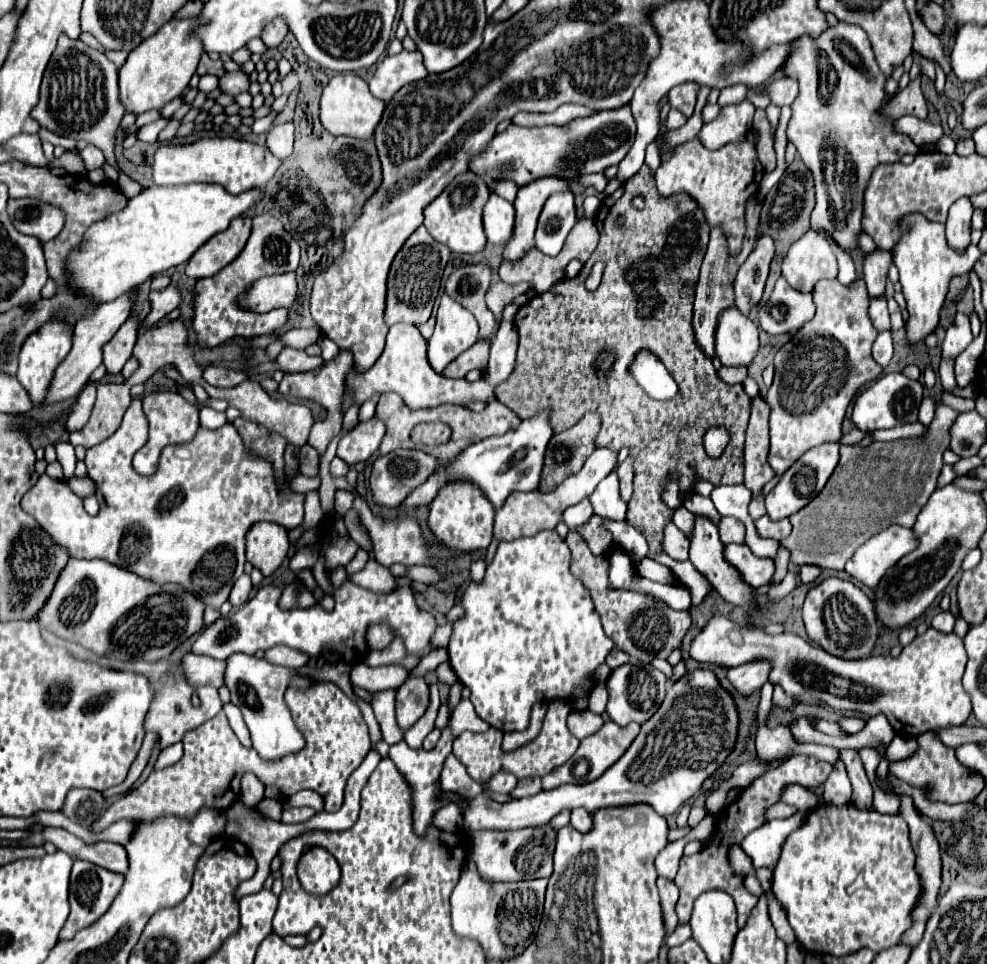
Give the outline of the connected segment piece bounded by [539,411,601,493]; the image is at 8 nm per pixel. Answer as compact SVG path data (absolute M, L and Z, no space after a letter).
M587 411L581 421L563 431L555 433L545 453L545 471L541 475L541 491L549 493L561 485L563 479L577 473L587 457L597 449L595 437L601 429L601 417L595 411Z

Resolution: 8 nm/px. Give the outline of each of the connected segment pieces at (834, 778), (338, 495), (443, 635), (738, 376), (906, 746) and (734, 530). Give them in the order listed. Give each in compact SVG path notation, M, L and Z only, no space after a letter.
M837 761L837 765L833 767L833 773L825 783L823 801L831 805L845 805L851 801L851 783L849 783L845 765L841 761Z
M344 490L335 491L334 510L339 515L344 516L352 508L354 494Z
M451 623L439 627L439 629L433 633L433 637L431 637L431 645L437 647L437 649L439 649L439 647L447 647L447 645L449 645L449 639L451 639L451 633L453 633L453 625L451 625Z
M719 369L719 377L727 385L735 385L735 383L741 383L747 379L747 371L743 369L743 373L741 373L741 371L733 371L733 369Z
M895 735L886 749L885 756L889 762L910 757L918 749L916 737L910 735Z
M723 517L718 529L719 537L727 539L727 543L743 544L745 541L745 525L733 517Z

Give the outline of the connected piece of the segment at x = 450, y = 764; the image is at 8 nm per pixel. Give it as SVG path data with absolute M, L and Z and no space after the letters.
M447 757L447 761L445 761L443 773L441 773L441 787L443 787L443 791L459 793L465 797L473 797L483 791L483 787L467 775L465 767L455 757Z

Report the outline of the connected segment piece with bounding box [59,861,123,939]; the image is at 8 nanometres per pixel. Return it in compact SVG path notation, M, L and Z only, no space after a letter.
M75 861L71 867L71 879L69 879L69 905L71 905L71 913L69 919L65 923L65 927L61 929L61 939L71 939L77 931L89 927L91 923L95 923L113 903L113 899L117 897L119 889L123 883L123 875L111 875L111 871L101 871L101 867L93 867L93 863L85 863L85 861Z

